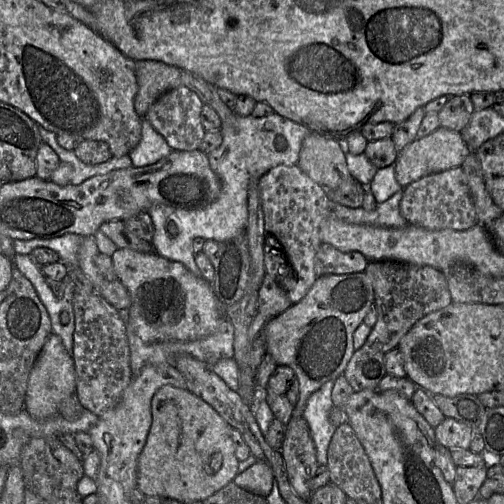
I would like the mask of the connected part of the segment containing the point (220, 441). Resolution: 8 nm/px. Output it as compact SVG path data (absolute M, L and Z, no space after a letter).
M172 385L160 387L151 400L152 423L137 463L137 489L145 496L158 496L182 503L204 501L231 481L240 488L266 497L272 490L274 474L271 466L259 461L237 474L239 460L231 433L233 428L209 404L190 392Z

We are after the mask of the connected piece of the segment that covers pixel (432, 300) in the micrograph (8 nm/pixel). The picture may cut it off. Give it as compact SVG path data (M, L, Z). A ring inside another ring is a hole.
M369 261L365 271L375 296L377 321L364 345L355 350L343 376L354 392L375 390L386 375L385 354L397 348L402 337L424 316L452 303L445 274L431 266L397 261Z

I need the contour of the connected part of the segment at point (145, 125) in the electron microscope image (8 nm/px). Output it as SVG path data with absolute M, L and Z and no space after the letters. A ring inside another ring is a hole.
M142 118L141 140L129 153L132 166L139 168L157 163L166 158L173 150L166 140L150 124Z

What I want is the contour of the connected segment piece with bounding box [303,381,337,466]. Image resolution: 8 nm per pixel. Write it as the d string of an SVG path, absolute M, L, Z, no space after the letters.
M328 381L313 392L303 411L303 418L308 423L315 445L319 466L326 466L327 464L329 443L337 428L329 420L330 412L334 408L331 398L333 386L334 381Z

